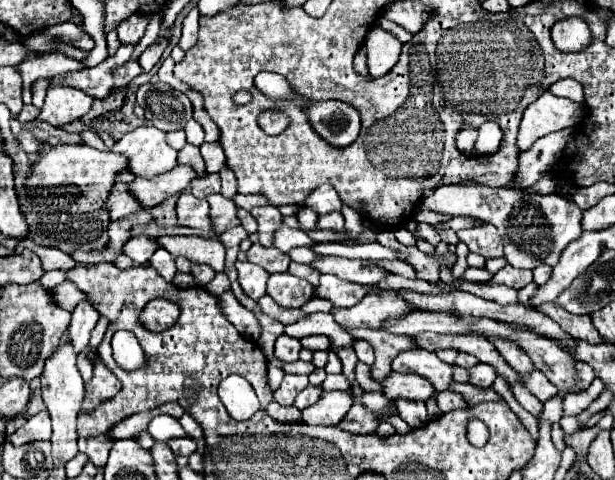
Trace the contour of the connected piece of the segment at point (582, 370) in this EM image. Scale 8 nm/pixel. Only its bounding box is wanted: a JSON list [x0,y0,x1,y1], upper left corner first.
[575,362,595,390]

